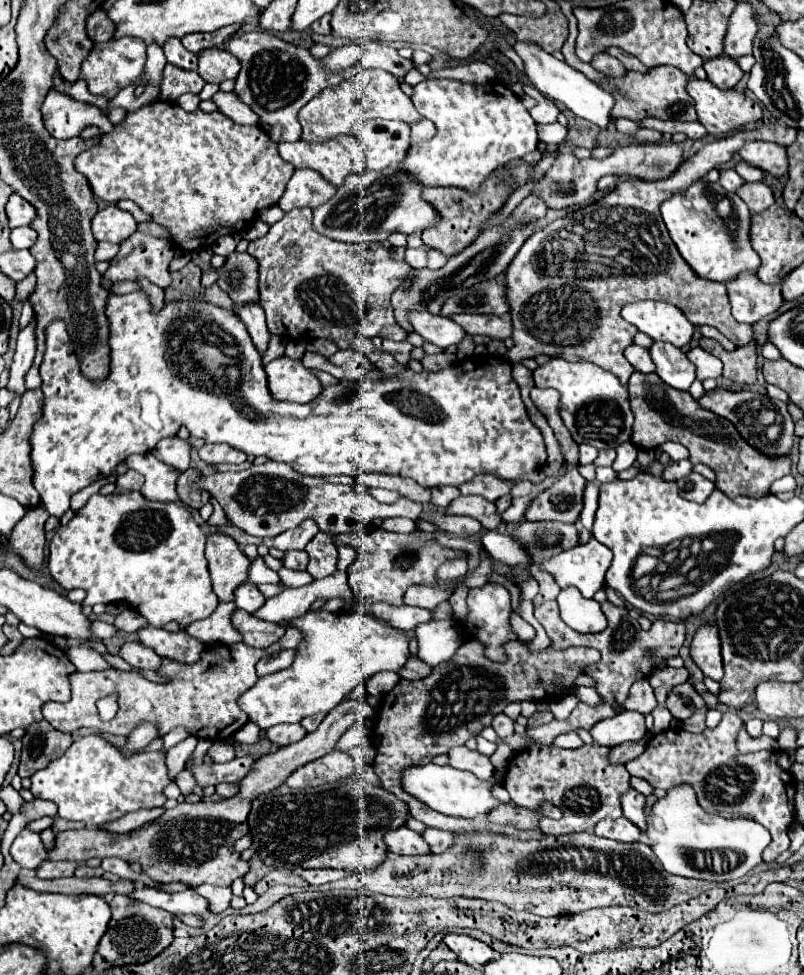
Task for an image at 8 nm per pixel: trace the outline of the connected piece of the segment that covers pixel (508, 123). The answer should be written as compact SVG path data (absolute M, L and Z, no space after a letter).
M426 79L414 87L412 103L438 129L434 139L414 145L400 163L402 169L414 173L424 185L476 191L494 169L540 147L536 121L502 81L490 81L486 87L454 79Z

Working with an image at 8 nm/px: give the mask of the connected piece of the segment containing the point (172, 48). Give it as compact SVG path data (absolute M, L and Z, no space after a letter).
M176 37L166 39L166 43L164 43L164 55L166 55L168 63L172 63L172 65L176 65L180 69L196 71L196 67L198 67L198 57L194 53L186 51L182 47L180 39L176 39Z

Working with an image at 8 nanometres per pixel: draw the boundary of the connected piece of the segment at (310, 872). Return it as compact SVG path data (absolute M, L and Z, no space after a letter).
M300 869L300 875L312 885L322 885L322 883L330 883L330 881L348 877L348 875L352 875L352 871L346 871L346 869Z

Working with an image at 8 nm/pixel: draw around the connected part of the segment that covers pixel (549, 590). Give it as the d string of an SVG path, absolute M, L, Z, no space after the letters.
M520 521L516 525L516 539L524 545L530 557L530 575L540 583L540 593L534 597L534 607L542 605L546 599L556 599L560 587L554 577L542 571L542 561L550 559L564 549L578 545L578 531L574 525L562 525L556 521L550 523L532 523Z

